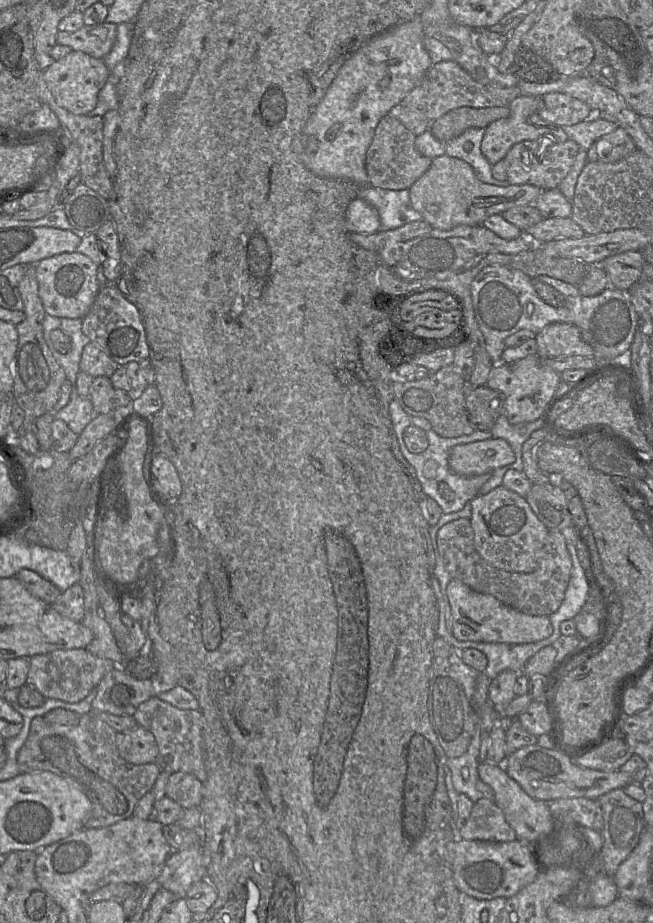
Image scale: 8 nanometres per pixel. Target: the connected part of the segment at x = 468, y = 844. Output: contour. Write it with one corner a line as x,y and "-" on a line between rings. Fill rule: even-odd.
462,839
451,841
447,849
457,888
478,900
491,900
497,897
508,899
547,870
540,863
538,850
519,840
488,842

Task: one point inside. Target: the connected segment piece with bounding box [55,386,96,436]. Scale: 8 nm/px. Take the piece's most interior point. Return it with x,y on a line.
78,412

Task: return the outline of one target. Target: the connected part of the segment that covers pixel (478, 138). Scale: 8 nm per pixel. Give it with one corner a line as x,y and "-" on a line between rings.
469,128
458,137
444,143
445,154
468,163
477,178
494,186
510,186
507,181
499,181
492,176
492,165
481,152
481,143
485,134
483,128

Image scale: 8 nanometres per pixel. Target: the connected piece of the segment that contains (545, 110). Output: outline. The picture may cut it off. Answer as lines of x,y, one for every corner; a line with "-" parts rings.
550,92
538,99
538,113
543,120
565,127
585,121
593,111
587,104
568,94

